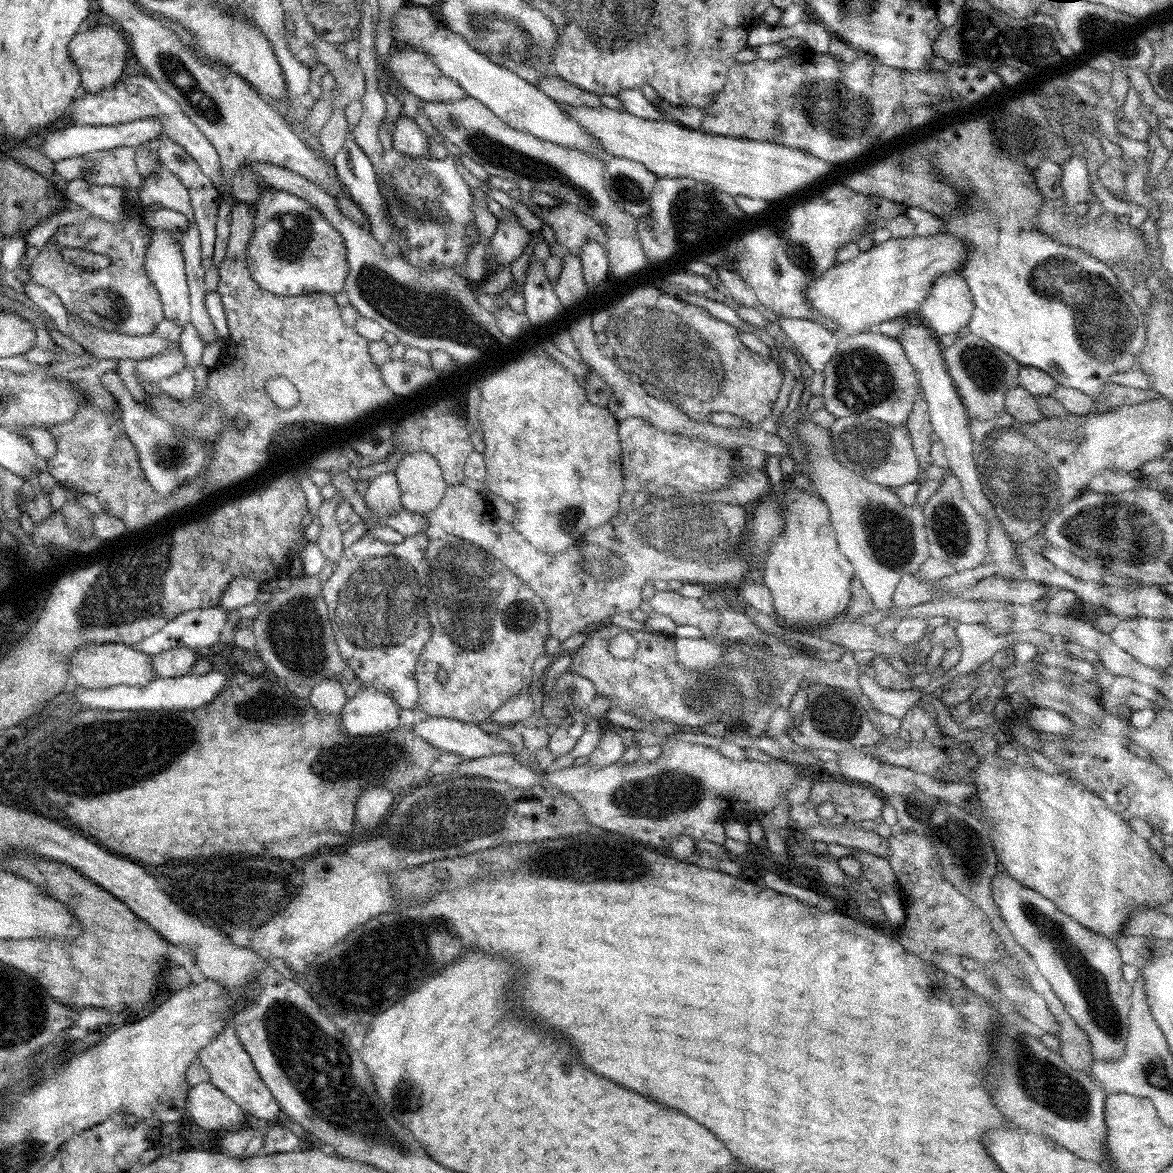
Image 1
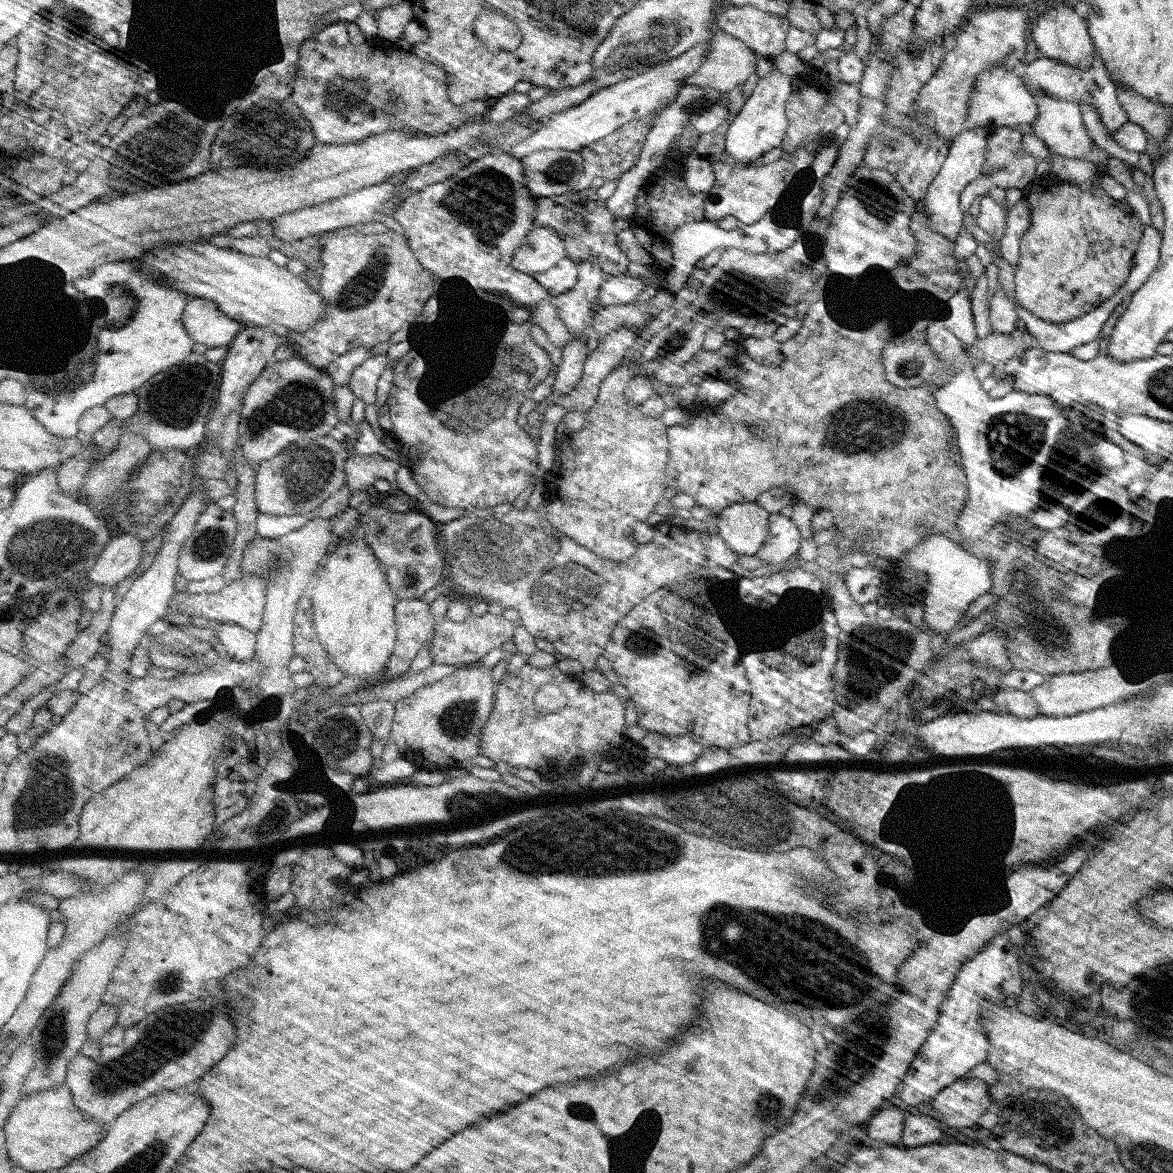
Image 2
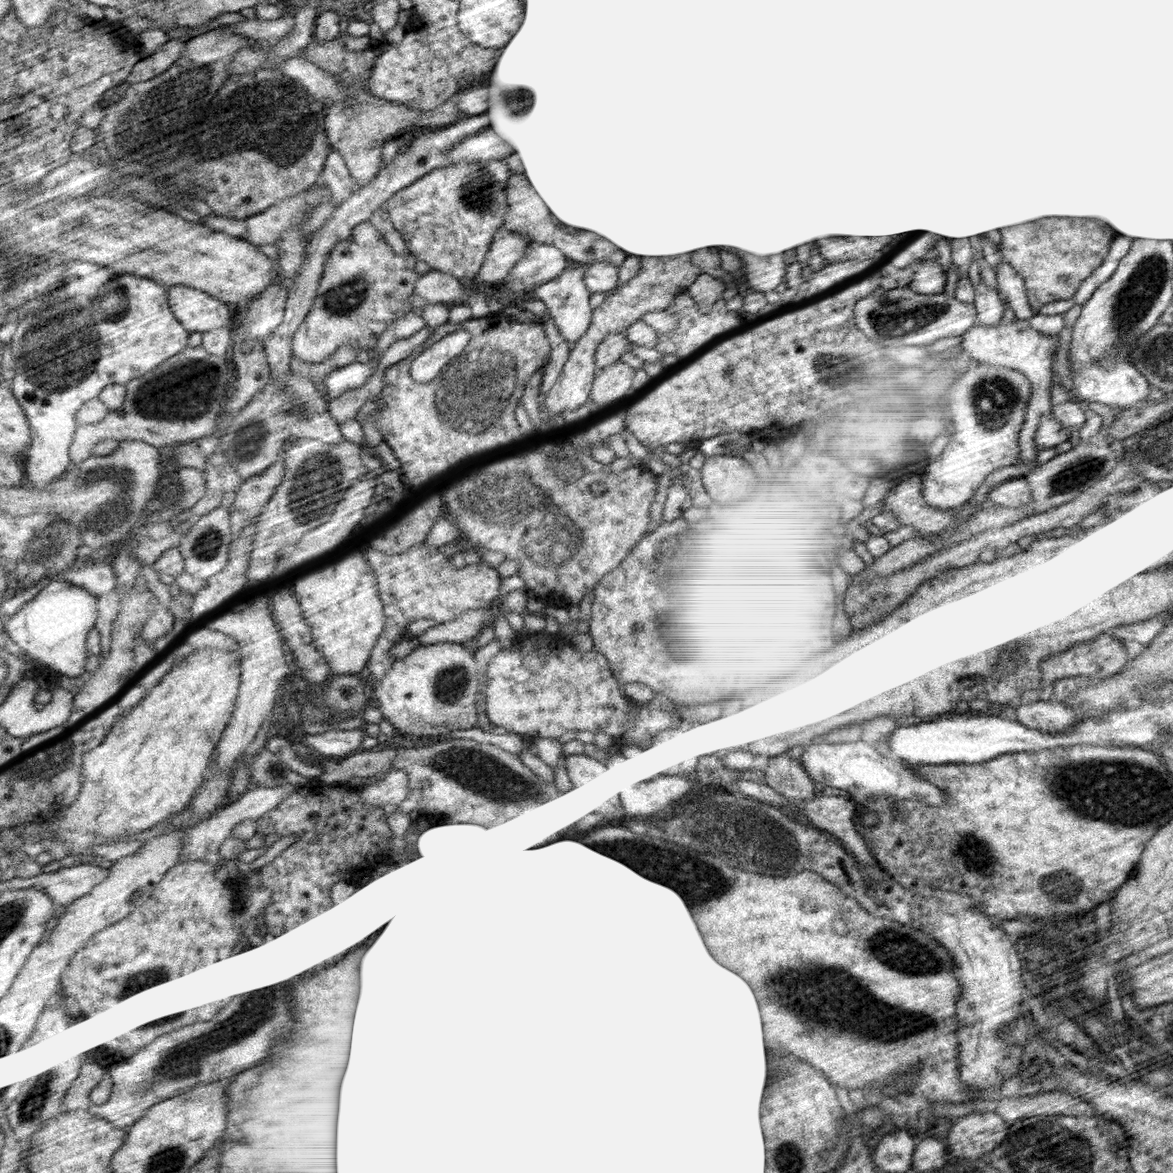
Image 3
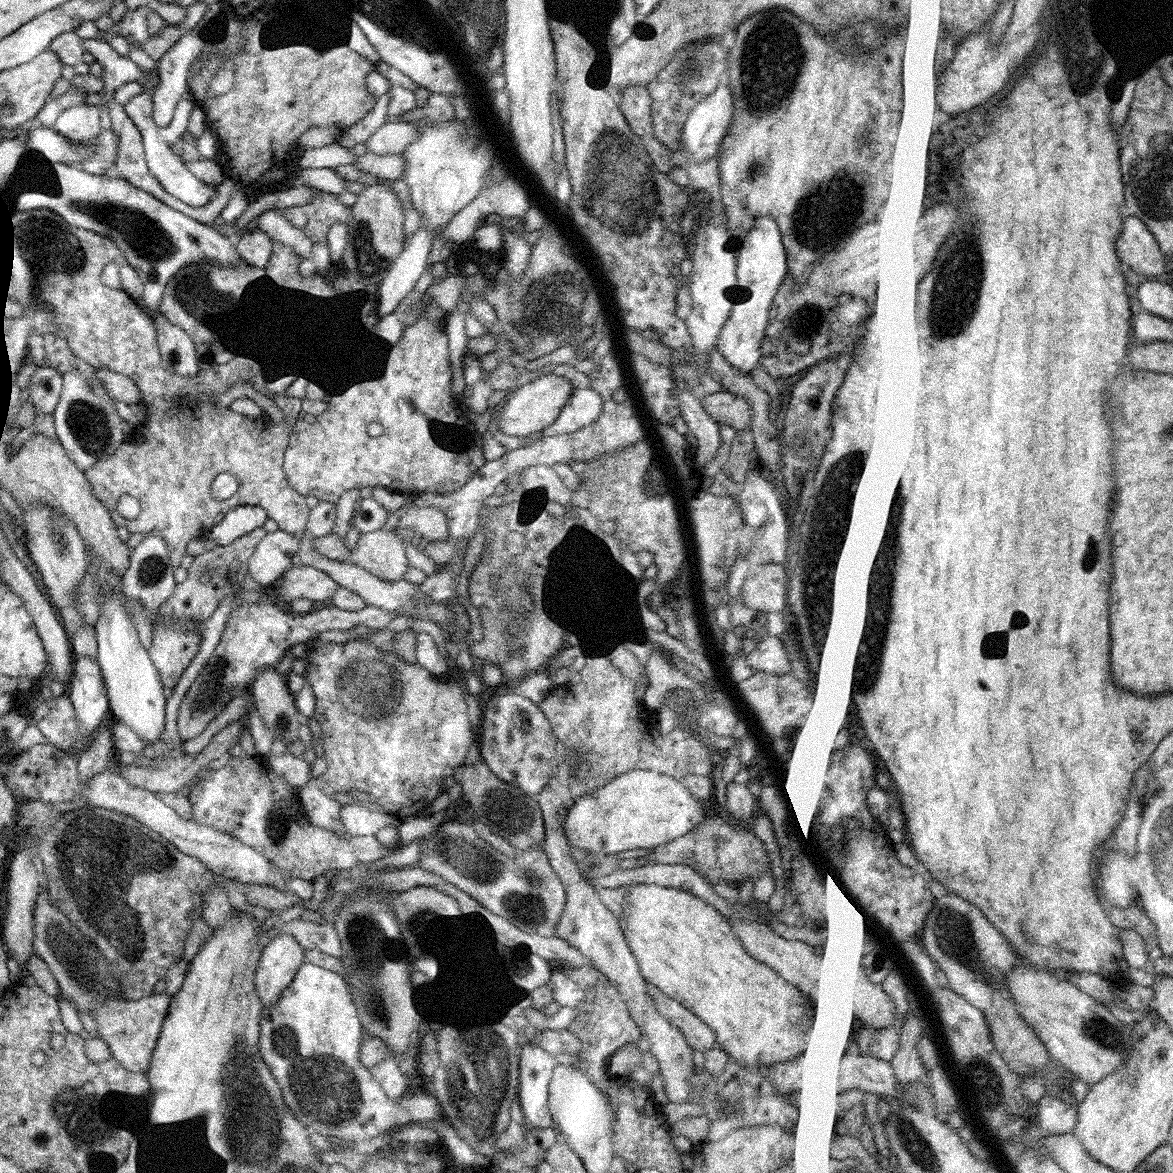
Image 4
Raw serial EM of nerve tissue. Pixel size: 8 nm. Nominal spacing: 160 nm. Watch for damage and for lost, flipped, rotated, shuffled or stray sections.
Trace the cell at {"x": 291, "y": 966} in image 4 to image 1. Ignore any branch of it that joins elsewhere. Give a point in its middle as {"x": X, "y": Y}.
{"x": 948, "y": 304}

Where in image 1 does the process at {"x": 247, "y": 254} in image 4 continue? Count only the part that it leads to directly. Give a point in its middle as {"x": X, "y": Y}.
{"x": 133, "y": 98}

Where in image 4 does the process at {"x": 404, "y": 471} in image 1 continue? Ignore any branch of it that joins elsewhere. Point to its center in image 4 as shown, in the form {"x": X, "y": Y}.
{"x": 532, "y": 409}

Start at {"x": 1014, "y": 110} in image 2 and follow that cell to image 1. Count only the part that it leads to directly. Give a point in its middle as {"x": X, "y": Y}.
{"x": 77, "y": 140}

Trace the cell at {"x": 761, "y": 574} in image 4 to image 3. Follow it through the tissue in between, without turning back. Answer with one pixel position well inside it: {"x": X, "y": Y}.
{"x": 585, "y": 774}

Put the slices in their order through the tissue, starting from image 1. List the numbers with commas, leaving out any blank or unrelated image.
1, 2, 3, 4

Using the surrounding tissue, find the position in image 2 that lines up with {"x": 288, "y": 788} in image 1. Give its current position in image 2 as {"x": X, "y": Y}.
{"x": 878, "y": 779}

